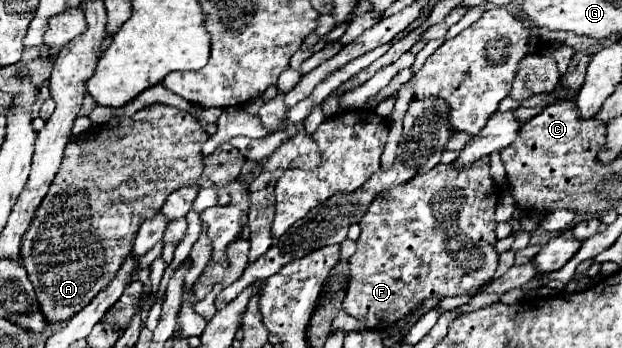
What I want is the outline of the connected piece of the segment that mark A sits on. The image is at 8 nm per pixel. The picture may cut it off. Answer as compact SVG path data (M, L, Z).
M165 104L147 106L139 116L123 118L117 124L103 124L93 134L99 136L85 136L81 142L65 146L61 168L41 204L43 208L37 208L33 224L21 240L21 260L49 324L69 320L81 312L115 278L133 248L139 226L157 214L169 192L199 180L203 172L201 146L209 138L191 114Z

